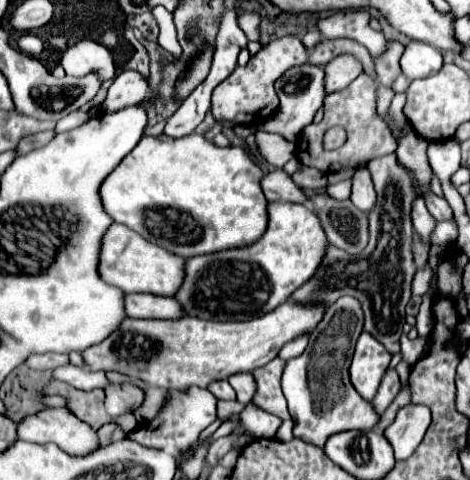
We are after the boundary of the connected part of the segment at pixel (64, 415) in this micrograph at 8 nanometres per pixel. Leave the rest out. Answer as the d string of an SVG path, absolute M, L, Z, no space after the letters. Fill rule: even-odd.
M52 407L26 415L18 421L16 435L28 443L56 443L70 455L90 453L100 447L96 431L74 417L66 407Z

